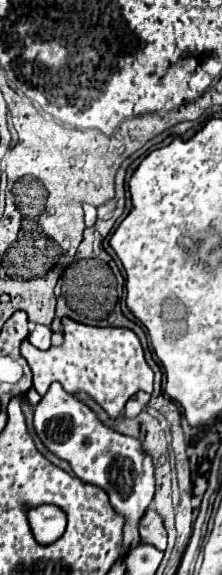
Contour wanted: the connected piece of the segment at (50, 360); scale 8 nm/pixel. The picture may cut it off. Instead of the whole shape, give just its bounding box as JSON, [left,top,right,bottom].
[20,318,154,418]

